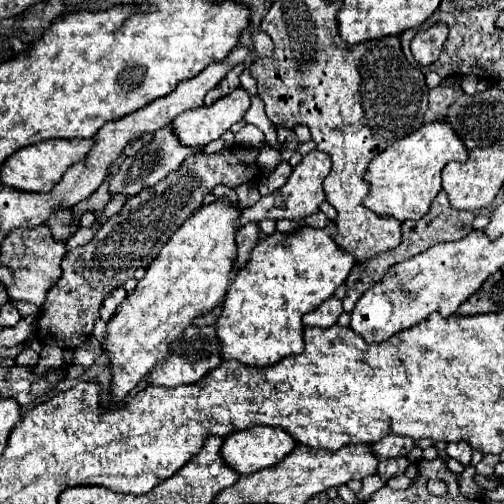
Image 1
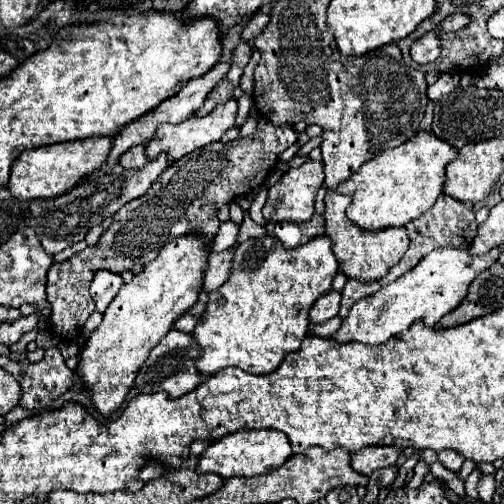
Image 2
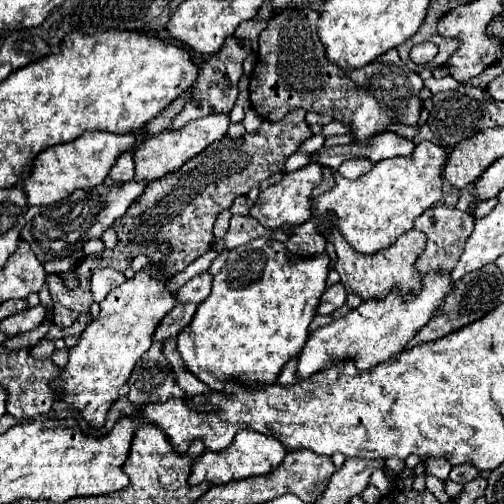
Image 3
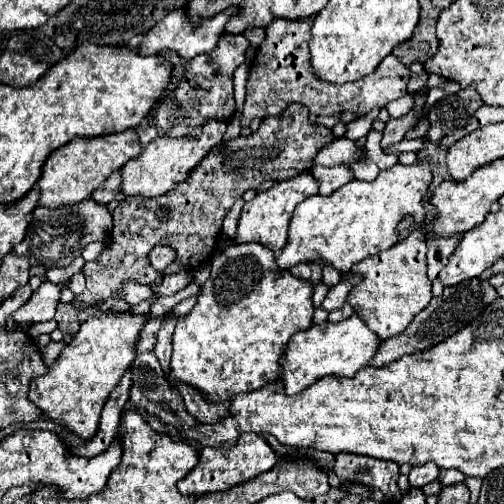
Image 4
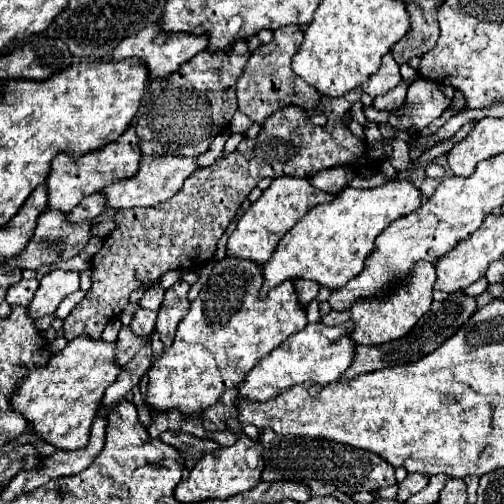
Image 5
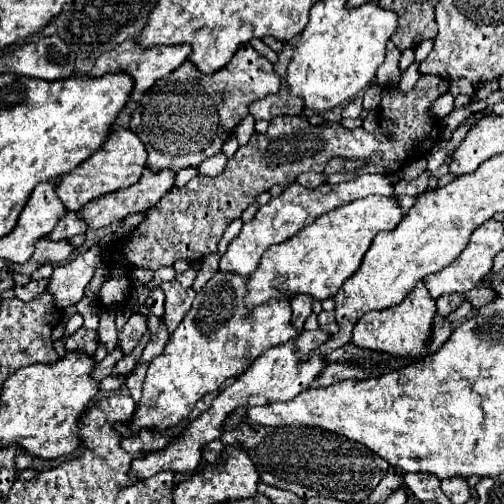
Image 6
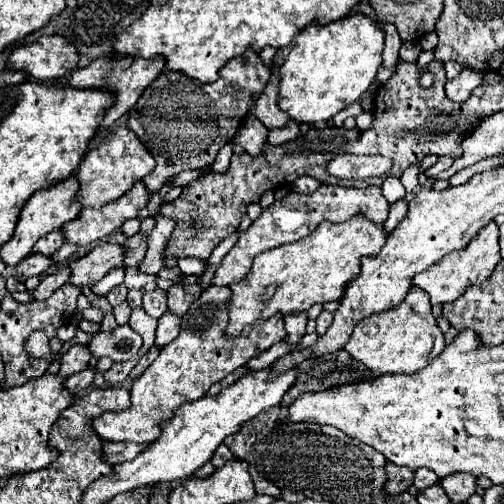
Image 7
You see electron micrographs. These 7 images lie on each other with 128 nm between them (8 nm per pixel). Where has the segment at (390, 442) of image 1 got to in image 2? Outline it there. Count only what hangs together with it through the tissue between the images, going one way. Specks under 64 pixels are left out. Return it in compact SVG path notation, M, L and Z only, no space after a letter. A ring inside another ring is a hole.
M376 446L376 448L364 448L360 452L356 452L354 456L350 456L350 464L352 468L362 474L362 476L370 476L372 472L386 468L386 466L394 466L396 458L398 458L400 450L394 446Z

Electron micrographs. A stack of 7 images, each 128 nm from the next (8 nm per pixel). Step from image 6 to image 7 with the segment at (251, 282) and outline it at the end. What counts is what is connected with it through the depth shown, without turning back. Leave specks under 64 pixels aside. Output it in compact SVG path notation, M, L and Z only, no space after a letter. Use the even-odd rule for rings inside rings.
M354 216L352 220L340 224L322 222L310 236L298 240L296 244L284 244L280 248L268 250L252 262L252 268L240 284L232 284L230 308L228 308L228 328L226 336L238 336L244 326L266 320L274 314L300 314L312 304L324 304L330 300L340 300L346 286L360 274L360 260L364 256L376 256L384 246L388 234L382 226L372 224L364 216Z

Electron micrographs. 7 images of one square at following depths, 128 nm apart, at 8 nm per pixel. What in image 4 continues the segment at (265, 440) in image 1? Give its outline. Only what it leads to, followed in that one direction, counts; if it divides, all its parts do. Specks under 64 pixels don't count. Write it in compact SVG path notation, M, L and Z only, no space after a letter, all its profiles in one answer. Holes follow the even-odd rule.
M244 432L240 434L236 446L232 448L202 448L200 452L200 460L198 464L192 468L192 472L178 482L178 490L182 494L190 494L190 496L202 496L202 494L210 494L210 492L224 492L232 486L244 484L252 478L256 478L262 472L272 470L276 464L276 454L274 450L254 432Z

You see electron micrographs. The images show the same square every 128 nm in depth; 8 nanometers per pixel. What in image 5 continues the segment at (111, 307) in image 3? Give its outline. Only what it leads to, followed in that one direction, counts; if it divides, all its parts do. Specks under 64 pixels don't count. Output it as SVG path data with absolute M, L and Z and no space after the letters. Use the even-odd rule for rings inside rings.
M80 336L72 342L68 342L66 348L62 352L58 352L56 356L52 356L44 368L38 366L32 372L28 372L28 376L24 380L20 380L20 388L16 390L16 394L10 400L12 410L20 412L32 424L34 432L44 442L52 444L54 448L60 448L60 450L84 448L88 444L92 420L96 416L96 410L98 410L100 400L104 396L104 390L120 374L120 366L114 364L114 350L116 350L116 342L110 344L104 340L92 340L88 336Z

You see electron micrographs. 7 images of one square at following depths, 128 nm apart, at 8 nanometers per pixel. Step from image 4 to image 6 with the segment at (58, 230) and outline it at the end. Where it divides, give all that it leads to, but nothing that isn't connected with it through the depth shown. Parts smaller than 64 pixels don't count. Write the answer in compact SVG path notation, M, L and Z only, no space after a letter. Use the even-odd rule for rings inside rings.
M42 238L36 242L36 250L32 254L32 258L26 264L14 264L12 270L20 272L20 274L34 274L42 264L60 264L66 258L70 258L70 254L74 252L74 248L62 240L62 242L52 242L48 238Z

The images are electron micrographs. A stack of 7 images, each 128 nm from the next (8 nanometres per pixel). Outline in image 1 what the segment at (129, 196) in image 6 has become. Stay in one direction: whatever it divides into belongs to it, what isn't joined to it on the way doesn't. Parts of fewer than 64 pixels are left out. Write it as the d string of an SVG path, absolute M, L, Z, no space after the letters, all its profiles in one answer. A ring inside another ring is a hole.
M236 88L212 106L182 112L170 122L170 128L176 132L176 138L180 138L180 144L202 148L212 140L218 140L226 130L230 130L232 124L240 122L248 106L250 94L242 88Z

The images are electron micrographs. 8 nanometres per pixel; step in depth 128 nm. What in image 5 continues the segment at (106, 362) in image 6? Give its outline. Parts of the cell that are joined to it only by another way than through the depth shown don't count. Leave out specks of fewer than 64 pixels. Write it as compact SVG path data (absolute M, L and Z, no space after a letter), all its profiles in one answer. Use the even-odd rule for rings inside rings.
M122 326L118 332L118 340L116 340L116 362L118 366L128 364L128 360L132 360L132 356L142 348L142 346L150 346L150 338L138 338L132 334L132 330L128 326Z

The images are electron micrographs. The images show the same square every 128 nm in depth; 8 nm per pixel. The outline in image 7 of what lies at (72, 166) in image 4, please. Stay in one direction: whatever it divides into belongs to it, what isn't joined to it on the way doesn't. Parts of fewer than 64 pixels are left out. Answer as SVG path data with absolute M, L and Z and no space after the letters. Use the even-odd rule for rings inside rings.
M116 128L110 132L96 148L92 148L80 162L76 170L76 178L80 182L78 200L82 206L102 208L104 204L110 204L124 196L136 182L140 182L144 176L152 172L156 166L154 156L144 148L144 144L138 140L138 136L130 128Z

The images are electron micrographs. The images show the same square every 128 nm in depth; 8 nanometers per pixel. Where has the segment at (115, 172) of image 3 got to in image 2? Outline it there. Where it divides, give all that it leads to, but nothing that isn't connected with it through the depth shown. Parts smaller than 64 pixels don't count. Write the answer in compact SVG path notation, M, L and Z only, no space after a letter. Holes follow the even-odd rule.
M136 146L130 148L128 152L124 152L118 160L118 164L126 170L140 170L146 164L146 154L144 154L144 146Z

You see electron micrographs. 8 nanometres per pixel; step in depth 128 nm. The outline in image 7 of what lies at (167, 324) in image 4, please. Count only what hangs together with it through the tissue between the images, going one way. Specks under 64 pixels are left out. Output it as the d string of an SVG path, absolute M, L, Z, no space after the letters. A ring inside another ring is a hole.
M174 284L170 290L168 290L168 310L178 314L178 316L184 316L186 310L190 308L190 304L200 296L200 286L198 284Z

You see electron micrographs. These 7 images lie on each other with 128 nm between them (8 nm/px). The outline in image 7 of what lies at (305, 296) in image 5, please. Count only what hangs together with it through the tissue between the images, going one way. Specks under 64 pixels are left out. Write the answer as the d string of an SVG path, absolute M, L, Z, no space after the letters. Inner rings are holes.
M306 312L304 314L292 314L292 316L286 316L284 318L284 328L286 328L286 336L284 336L284 342L288 344L298 344L300 338L304 336L304 328L306 328Z

